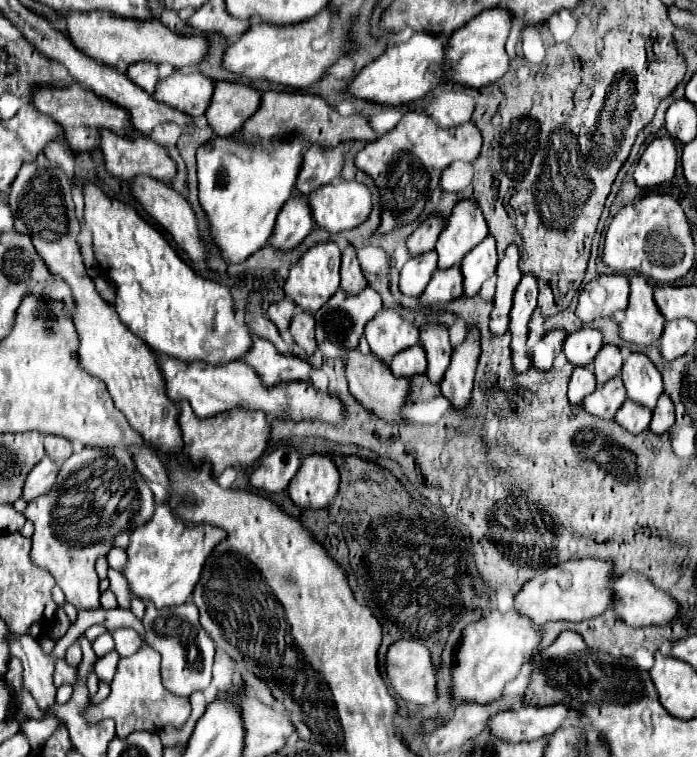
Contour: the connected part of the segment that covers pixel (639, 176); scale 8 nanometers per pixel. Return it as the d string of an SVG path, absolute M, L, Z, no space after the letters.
M671 137L653 139L643 151L633 173L639 187L655 187L673 179L677 169L677 147Z

